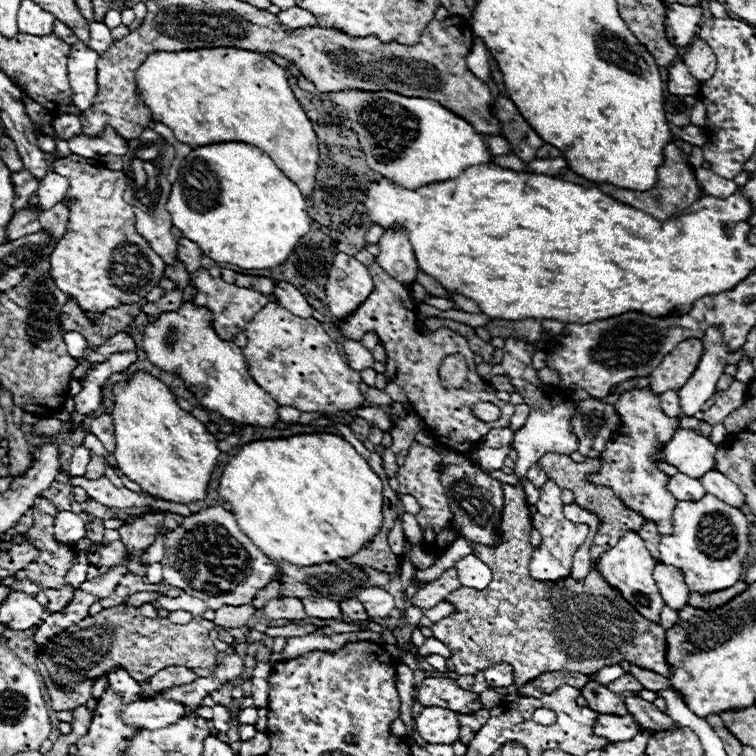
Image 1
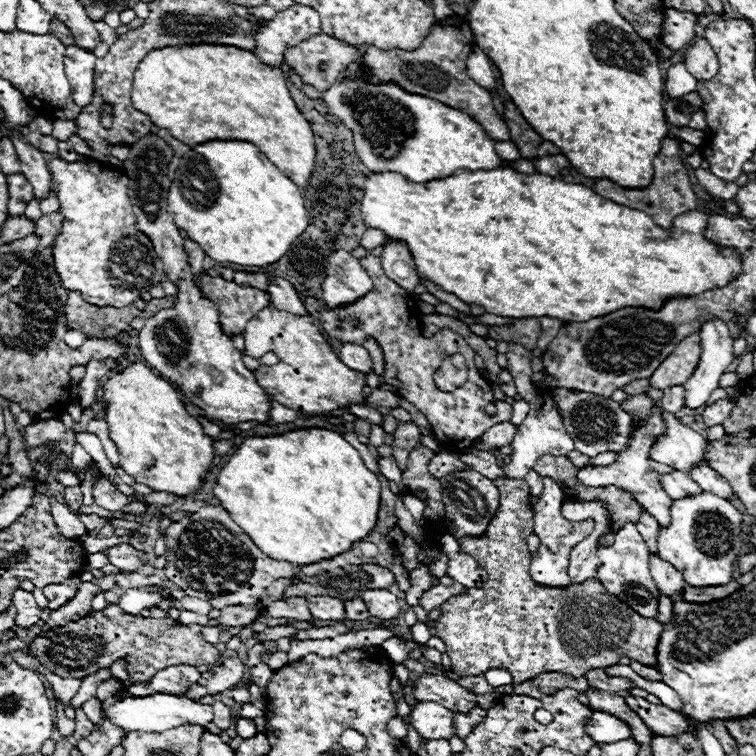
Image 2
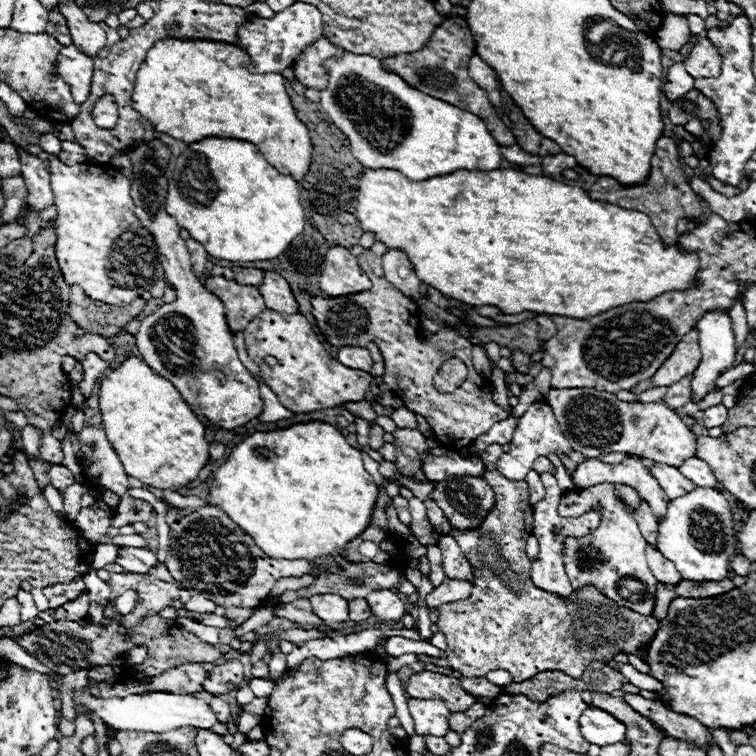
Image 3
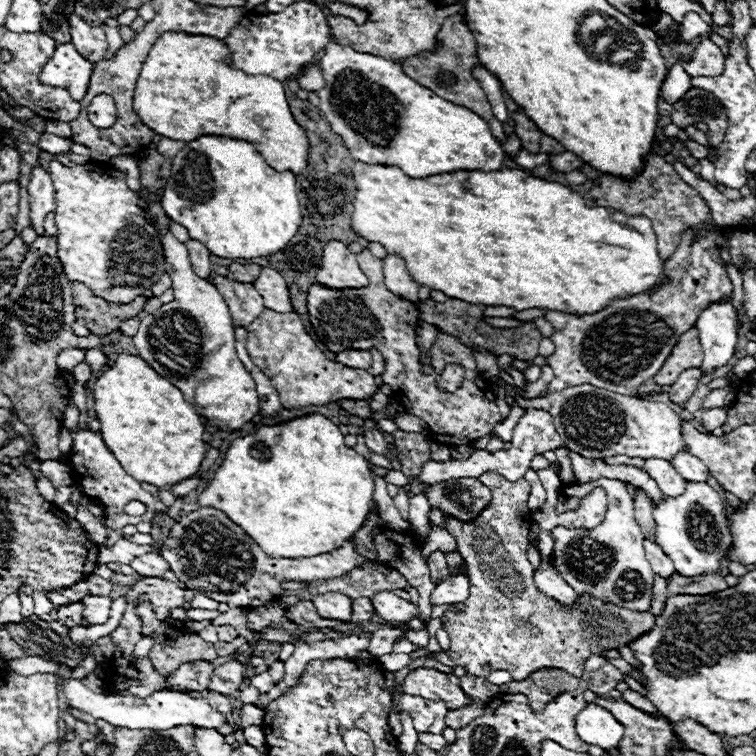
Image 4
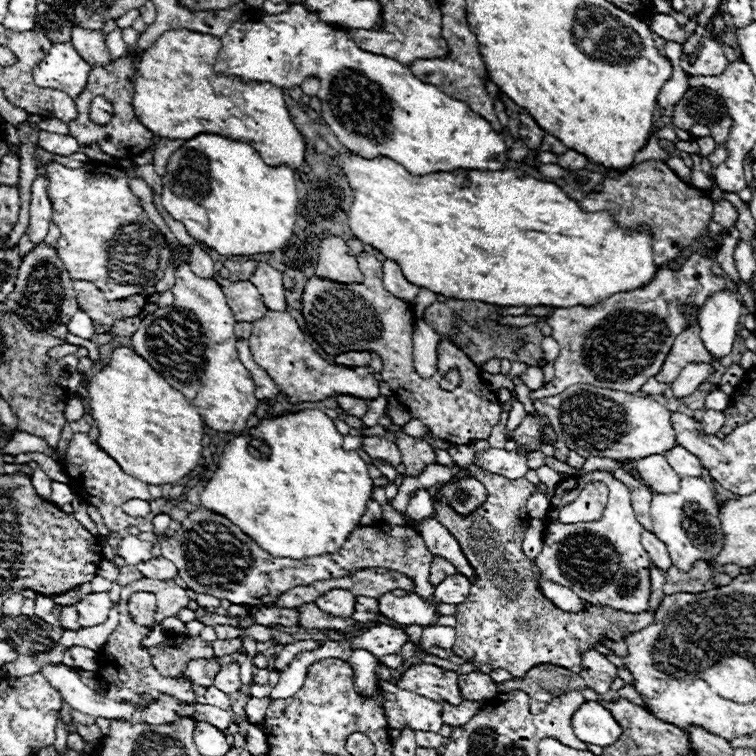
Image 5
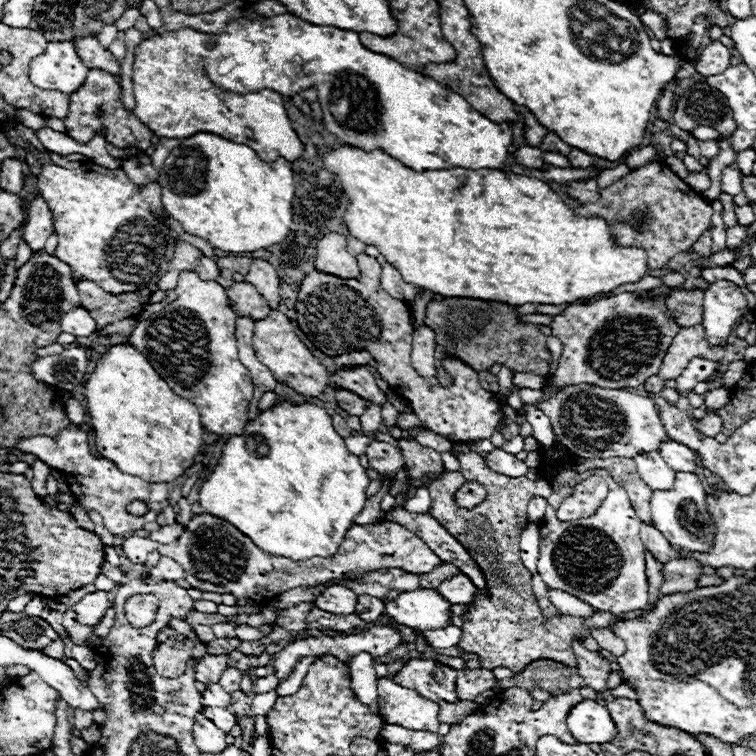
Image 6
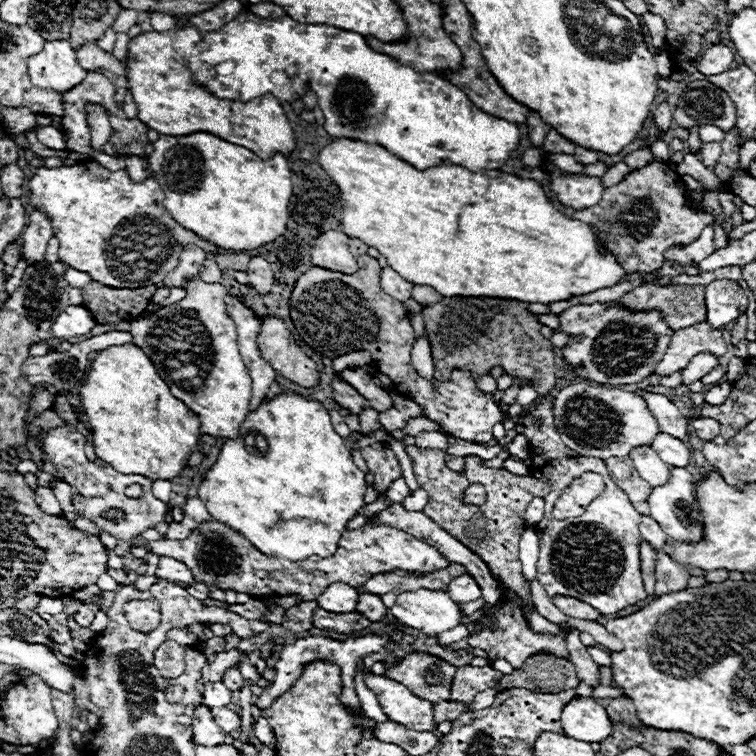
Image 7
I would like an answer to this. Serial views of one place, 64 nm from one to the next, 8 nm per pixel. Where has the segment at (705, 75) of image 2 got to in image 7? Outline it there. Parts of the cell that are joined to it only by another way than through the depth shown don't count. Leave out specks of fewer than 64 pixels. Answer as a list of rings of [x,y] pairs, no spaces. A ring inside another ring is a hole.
[[[714,44],[714,46],[706,48],[704,56],[700,58],[700,62],[696,66],[698,66],[698,72],[702,72],[706,76],[716,76],[716,74],[730,70],[734,60],[736,60],[736,54],[732,48],[728,48],[724,44]]]

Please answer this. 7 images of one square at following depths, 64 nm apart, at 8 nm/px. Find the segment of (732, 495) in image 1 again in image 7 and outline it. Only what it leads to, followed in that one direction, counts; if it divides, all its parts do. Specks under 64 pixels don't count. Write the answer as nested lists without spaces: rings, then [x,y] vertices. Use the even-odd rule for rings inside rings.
[[[660,432],[656,436],[656,440],[652,442],[652,450],[666,464],[670,464],[674,468],[684,468],[690,462],[690,450],[688,450],[688,446],[682,440],[678,440],[678,438],[670,436],[670,434],[664,434],[664,432]]]

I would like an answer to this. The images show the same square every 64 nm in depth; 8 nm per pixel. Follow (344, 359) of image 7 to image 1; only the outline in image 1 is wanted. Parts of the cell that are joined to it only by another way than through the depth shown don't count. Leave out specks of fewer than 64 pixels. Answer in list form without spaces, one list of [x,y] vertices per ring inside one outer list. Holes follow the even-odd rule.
[[[346,340],[344,342],[344,358],[346,358],[348,366],[352,370],[358,370],[358,372],[362,372],[366,368],[372,368],[372,364],[374,364],[374,358],[368,352],[368,348],[364,348],[356,340]]]

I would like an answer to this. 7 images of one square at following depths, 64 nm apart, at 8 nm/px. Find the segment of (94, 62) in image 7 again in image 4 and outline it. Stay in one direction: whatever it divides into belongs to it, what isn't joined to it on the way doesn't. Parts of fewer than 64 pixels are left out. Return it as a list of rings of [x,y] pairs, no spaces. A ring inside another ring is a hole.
[[[72,14],[70,16],[70,34],[72,34],[74,48],[82,56],[84,56],[84,50],[90,50],[88,60],[92,60],[92,62],[104,60],[104,54],[106,54],[106,36],[104,36],[104,30],[100,26],[92,28],[92,26],[84,24],[82,18]]]

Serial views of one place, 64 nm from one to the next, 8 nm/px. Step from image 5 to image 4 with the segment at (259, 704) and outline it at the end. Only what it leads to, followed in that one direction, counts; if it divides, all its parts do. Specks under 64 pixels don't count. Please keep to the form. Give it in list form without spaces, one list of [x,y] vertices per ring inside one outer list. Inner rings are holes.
[[[244,704],[240,716],[242,716],[242,728],[260,726],[264,720],[264,708],[260,708],[256,704]]]

